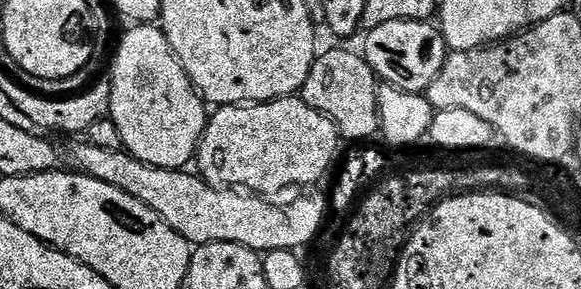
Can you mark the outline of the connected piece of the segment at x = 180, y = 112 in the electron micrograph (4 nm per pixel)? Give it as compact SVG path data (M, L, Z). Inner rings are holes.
M135 25L123 35L119 48L115 51L115 63L111 69L111 110L109 117L121 133L124 148L133 157L151 167L177 171L188 166L187 162L196 158L199 142L207 127L209 107L202 95L191 84L181 61L173 53L165 33L155 25Z

